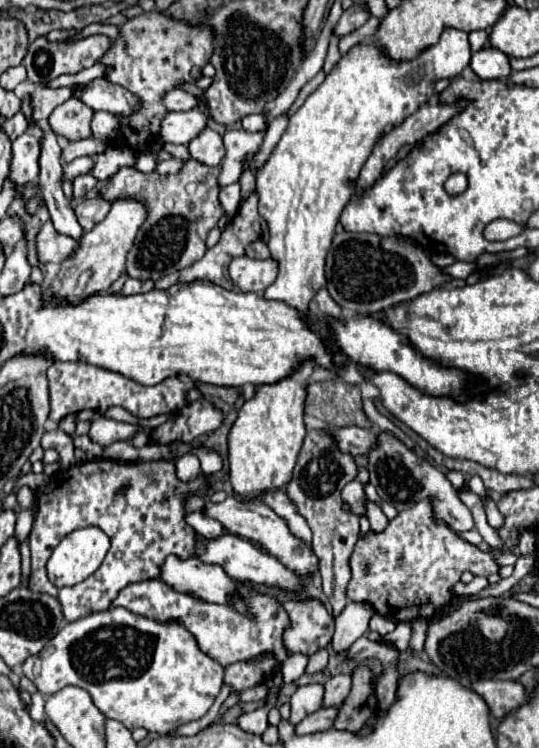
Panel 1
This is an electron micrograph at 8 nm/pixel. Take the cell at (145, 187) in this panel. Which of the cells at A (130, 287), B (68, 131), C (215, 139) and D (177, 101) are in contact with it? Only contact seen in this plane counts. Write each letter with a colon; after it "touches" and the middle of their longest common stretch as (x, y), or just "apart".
A: touches (141, 280)
B: apart
C: touches (204, 164)
D: apart

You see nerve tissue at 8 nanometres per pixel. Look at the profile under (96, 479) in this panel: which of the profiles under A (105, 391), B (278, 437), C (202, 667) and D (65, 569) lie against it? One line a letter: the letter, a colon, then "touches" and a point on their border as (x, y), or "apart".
A: apart
B: apart
C: touches (88, 614)
D: touches (93, 572)

